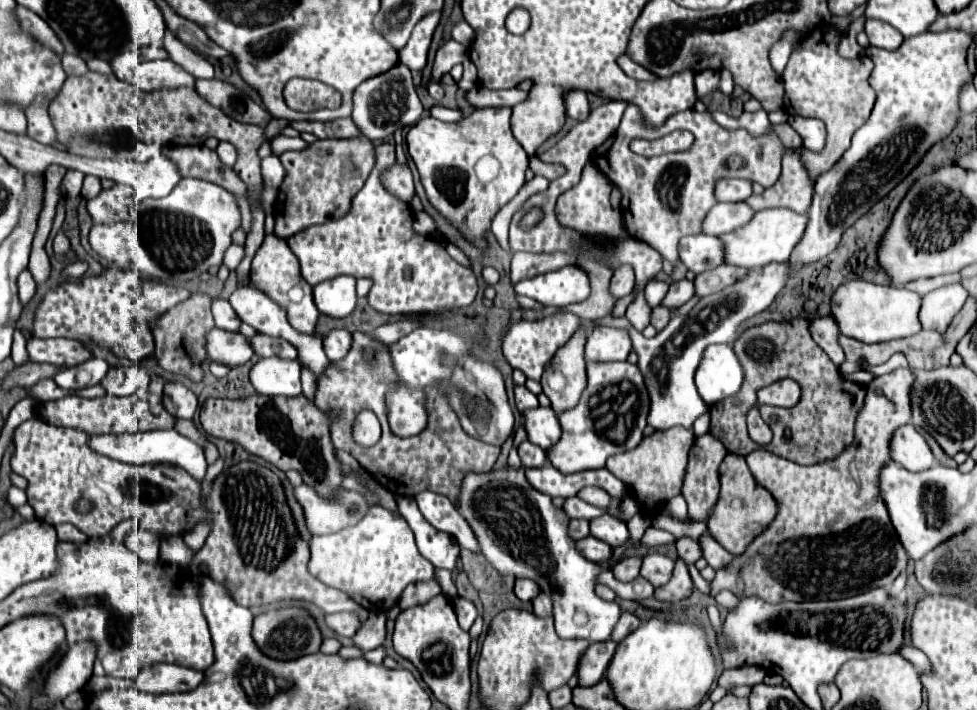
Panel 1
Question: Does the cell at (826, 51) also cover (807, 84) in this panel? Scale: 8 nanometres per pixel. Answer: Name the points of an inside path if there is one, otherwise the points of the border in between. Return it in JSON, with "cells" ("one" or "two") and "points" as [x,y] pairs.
{"cells":"one","points":[[811,90]]}

